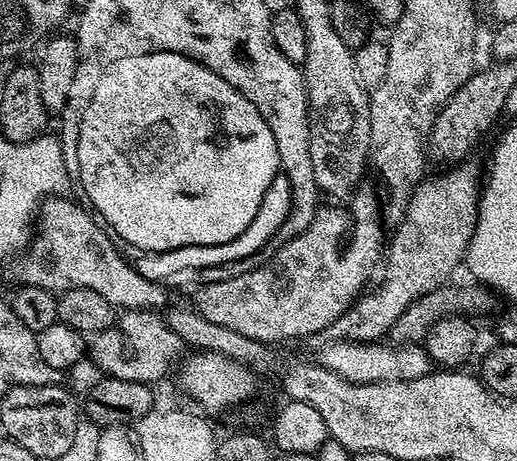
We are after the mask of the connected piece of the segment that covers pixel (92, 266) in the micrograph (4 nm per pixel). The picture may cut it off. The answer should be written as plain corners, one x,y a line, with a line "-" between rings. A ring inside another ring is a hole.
67,197
48,198
41,211
37,234
22,256
23,268
19,275
23,279
20,280
26,286
56,293
69,289
93,289
93,293
101,293
101,297
117,309
146,311
166,308
169,300
162,285
139,275
140,268
128,256
126,259
115,248
114,242
116,240
100,226
94,214
86,215

